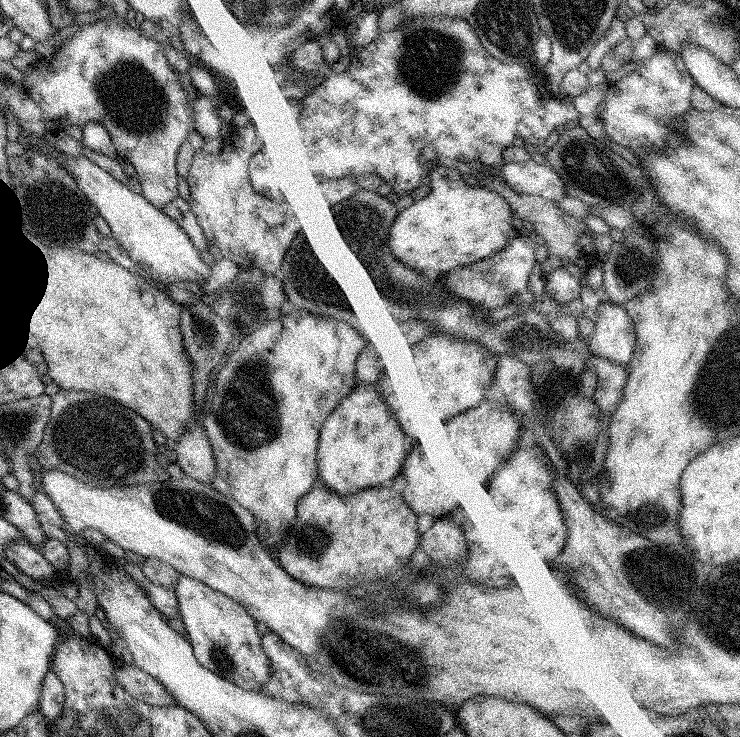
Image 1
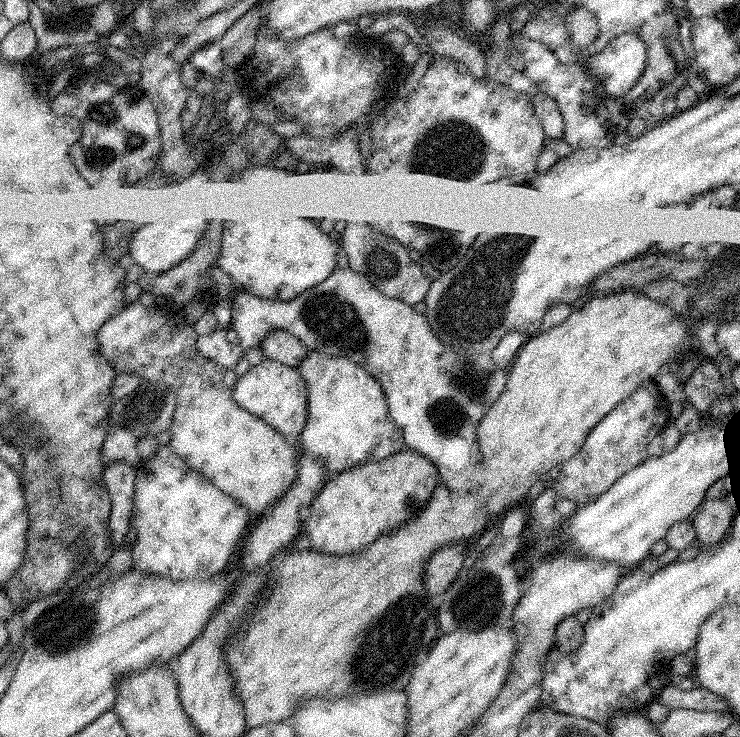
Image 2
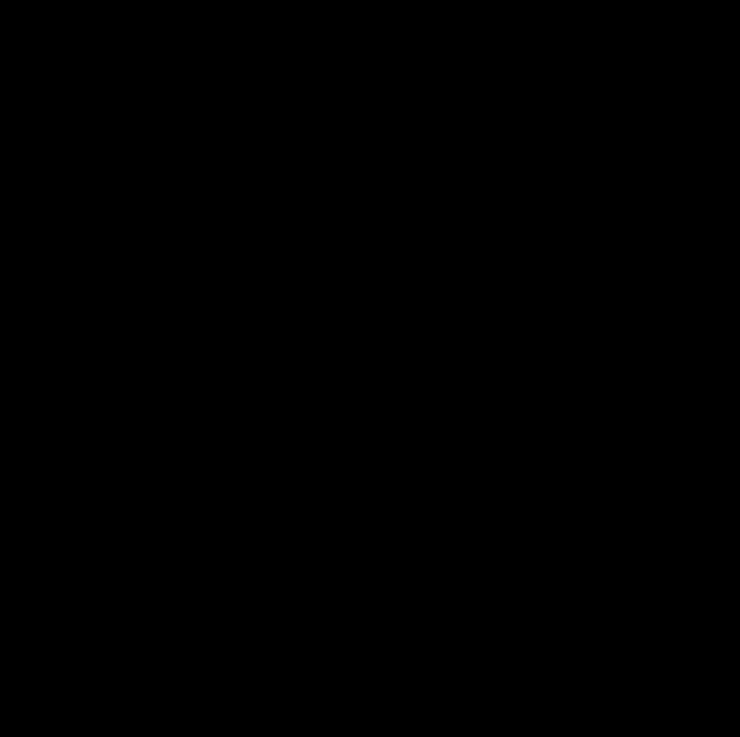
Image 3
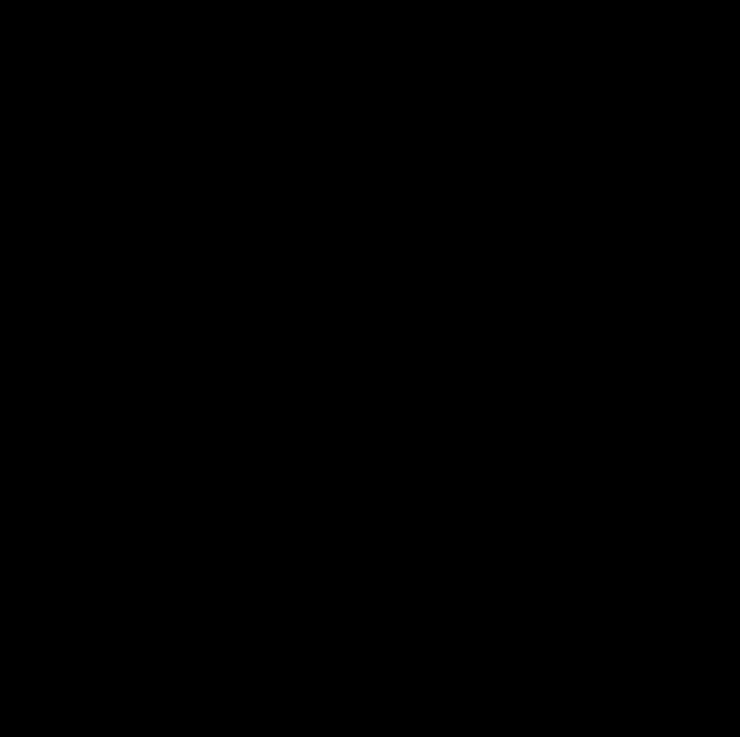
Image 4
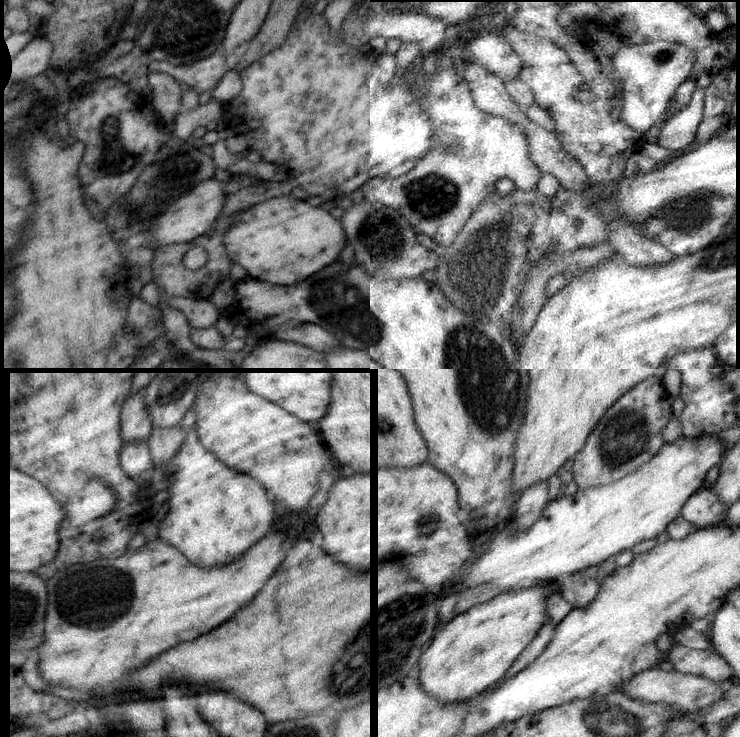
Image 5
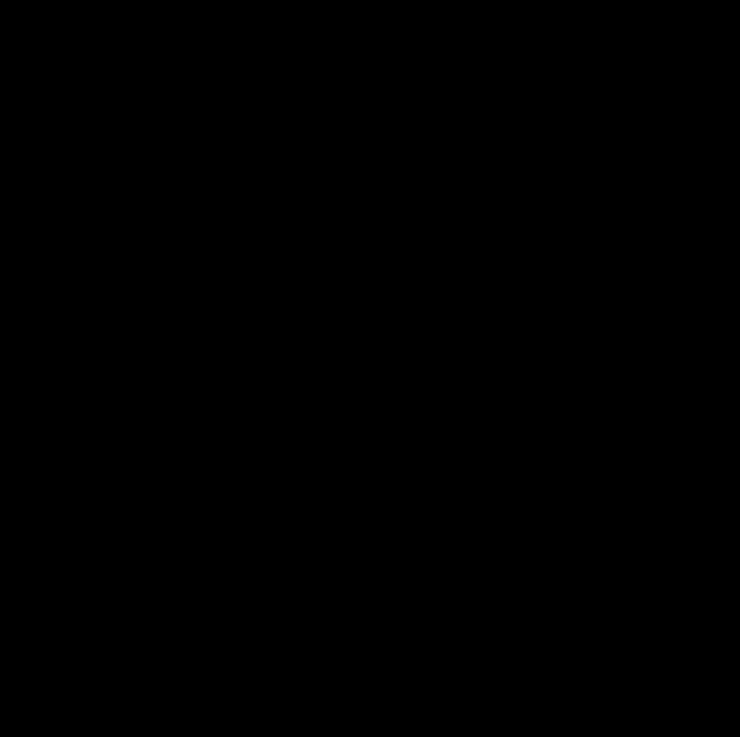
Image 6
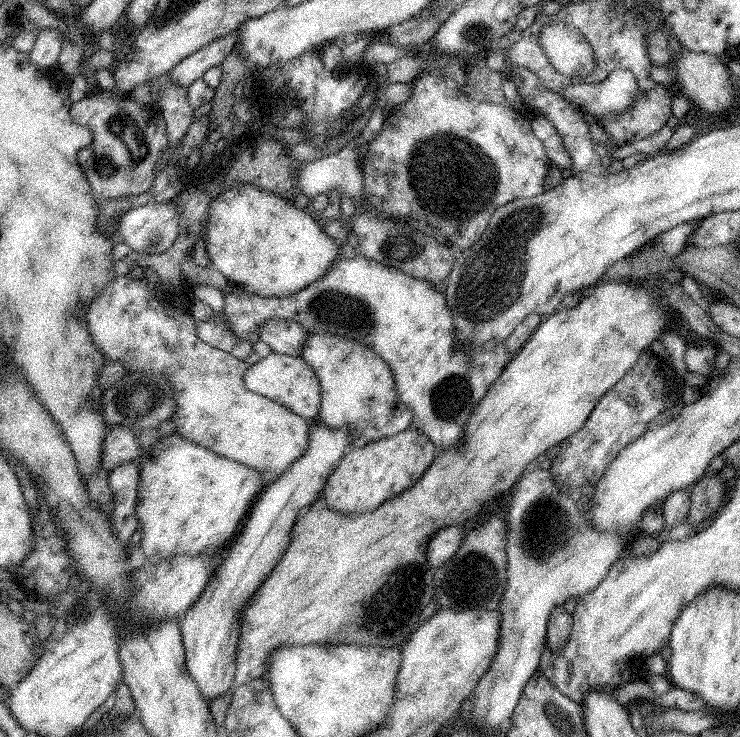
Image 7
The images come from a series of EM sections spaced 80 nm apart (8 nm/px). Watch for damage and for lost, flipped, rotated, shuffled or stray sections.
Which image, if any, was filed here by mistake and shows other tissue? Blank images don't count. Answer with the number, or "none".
none

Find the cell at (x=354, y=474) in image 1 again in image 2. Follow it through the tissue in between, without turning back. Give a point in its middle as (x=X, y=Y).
(x=348, y=426)

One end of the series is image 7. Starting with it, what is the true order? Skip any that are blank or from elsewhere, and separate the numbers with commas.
7, 2, 5, 1

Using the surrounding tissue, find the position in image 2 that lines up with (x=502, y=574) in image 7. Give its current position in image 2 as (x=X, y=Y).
(x=506, y=597)

